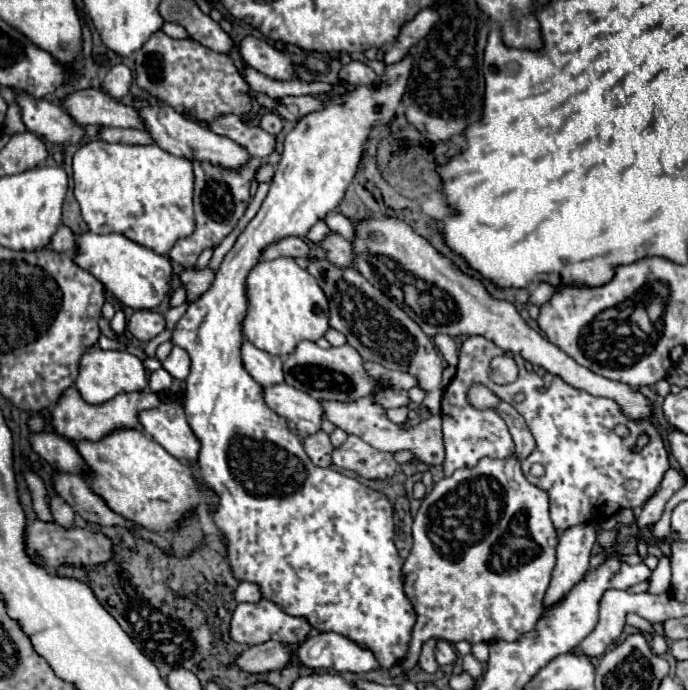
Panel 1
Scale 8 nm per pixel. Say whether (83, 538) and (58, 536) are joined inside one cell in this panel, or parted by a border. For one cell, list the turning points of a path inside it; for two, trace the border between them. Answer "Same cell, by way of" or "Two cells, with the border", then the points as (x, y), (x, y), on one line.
Same cell, by way of (71, 535)

